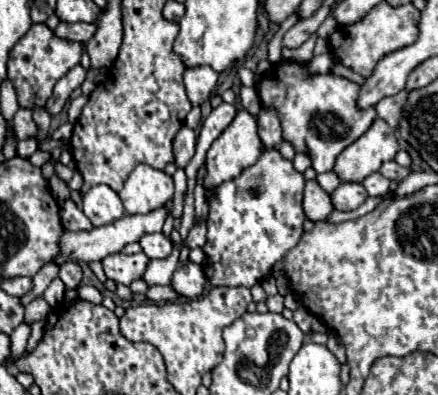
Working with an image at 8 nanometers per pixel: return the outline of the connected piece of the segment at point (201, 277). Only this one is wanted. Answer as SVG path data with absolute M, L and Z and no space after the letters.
M188 262L186 266L178 266L178 270L174 272L174 278L172 278L172 288L180 294L180 296L186 296L186 298L198 298L204 288L206 288L206 274L204 274L204 268L200 264L194 264L194 262Z

